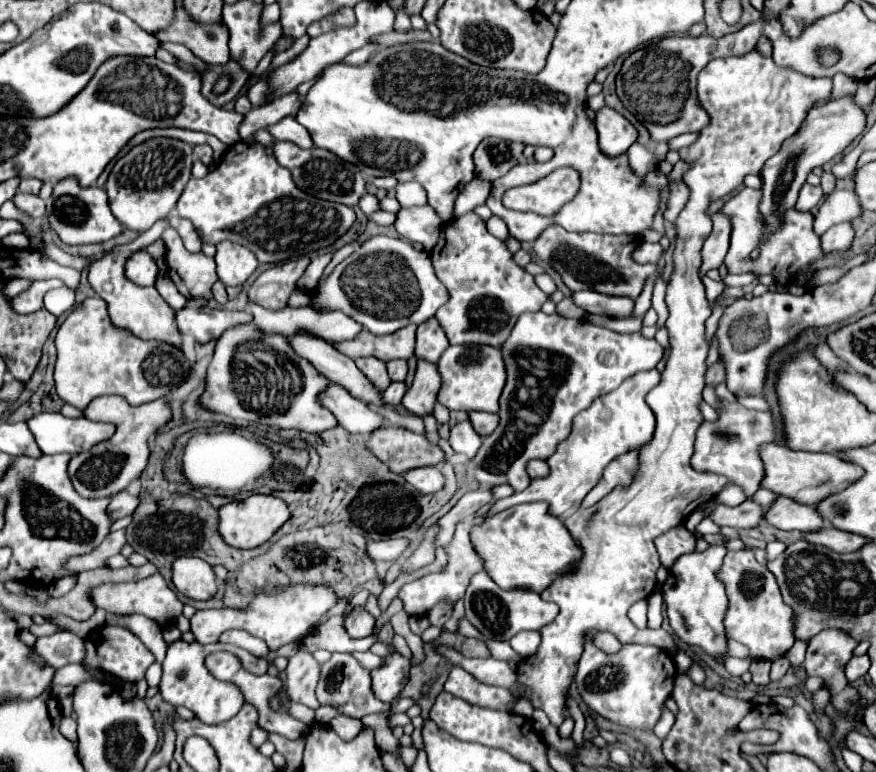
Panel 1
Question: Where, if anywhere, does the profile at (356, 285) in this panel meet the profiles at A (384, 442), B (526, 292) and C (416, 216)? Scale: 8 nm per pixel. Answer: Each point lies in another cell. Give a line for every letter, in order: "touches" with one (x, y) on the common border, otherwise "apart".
A: apart
B: touches (440, 282)
C: touches (414, 244)

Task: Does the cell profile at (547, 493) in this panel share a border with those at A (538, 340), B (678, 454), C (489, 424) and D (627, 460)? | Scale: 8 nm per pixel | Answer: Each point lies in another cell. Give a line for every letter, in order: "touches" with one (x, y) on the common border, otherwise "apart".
A: touches (591, 404)
B: touches (651, 411)
C: apart
D: touches (603, 472)

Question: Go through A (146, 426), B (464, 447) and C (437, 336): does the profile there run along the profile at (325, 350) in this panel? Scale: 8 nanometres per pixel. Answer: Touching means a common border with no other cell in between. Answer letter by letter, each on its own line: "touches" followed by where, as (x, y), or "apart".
A: apart
B: apart
C: apart

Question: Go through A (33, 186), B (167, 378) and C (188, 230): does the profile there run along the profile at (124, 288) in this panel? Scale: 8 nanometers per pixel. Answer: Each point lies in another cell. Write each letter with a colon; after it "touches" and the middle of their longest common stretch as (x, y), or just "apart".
A: apart
B: touches (129, 330)
C: apart

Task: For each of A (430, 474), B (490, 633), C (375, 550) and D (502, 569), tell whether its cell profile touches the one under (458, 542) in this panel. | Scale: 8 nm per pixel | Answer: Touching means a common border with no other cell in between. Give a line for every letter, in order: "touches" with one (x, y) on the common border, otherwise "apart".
A: apart
B: touches (469, 582)
C: apart
D: touches (472, 543)

